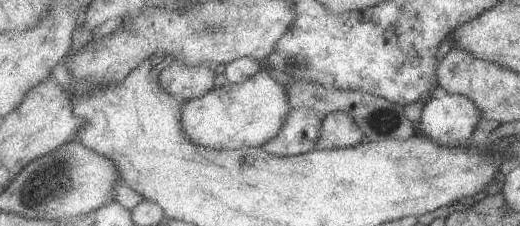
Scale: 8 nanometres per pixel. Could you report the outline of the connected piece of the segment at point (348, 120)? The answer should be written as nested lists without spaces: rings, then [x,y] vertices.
[[[331,113],[322,123],[322,137],[316,150],[335,150],[359,146],[363,131],[347,113]]]

